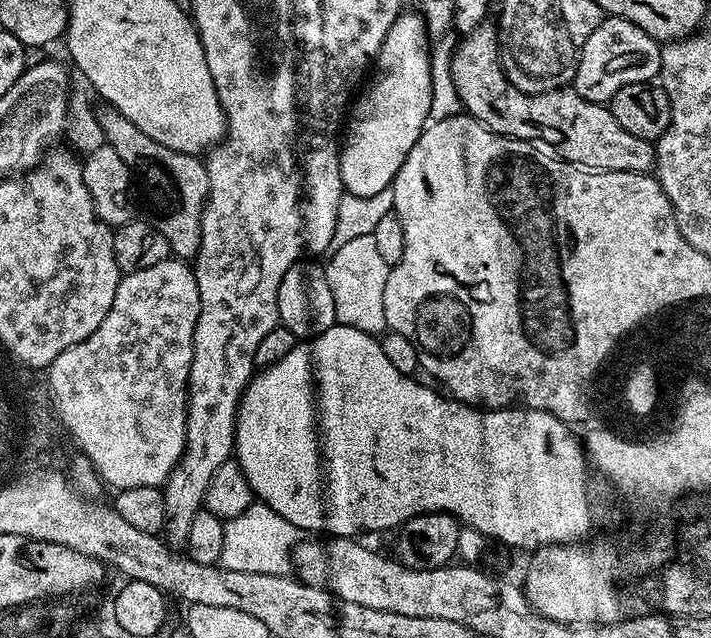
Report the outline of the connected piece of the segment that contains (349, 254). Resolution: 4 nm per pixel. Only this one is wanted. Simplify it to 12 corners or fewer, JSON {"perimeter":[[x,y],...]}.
{"perimeter":[[372,234],[346,242],[325,272],[337,323],[387,324],[390,265]]}

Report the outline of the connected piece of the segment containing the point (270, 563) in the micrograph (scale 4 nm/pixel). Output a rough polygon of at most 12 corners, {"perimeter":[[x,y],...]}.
{"perimeter":[[254,502],[223,521],[226,570],[285,575],[301,539]]}

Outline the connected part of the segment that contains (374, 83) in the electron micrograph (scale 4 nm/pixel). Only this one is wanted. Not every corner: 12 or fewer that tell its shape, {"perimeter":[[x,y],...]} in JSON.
{"perimeter":[[396,17],[340,146],[350,196],[382,194],[429,123],[430,33]]}

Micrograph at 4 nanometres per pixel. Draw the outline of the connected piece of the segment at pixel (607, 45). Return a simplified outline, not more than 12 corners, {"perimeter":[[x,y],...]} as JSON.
{"perimeter":[[608,16],[582,46],[576,93],[607,105],[655,81],[658,41]]}

